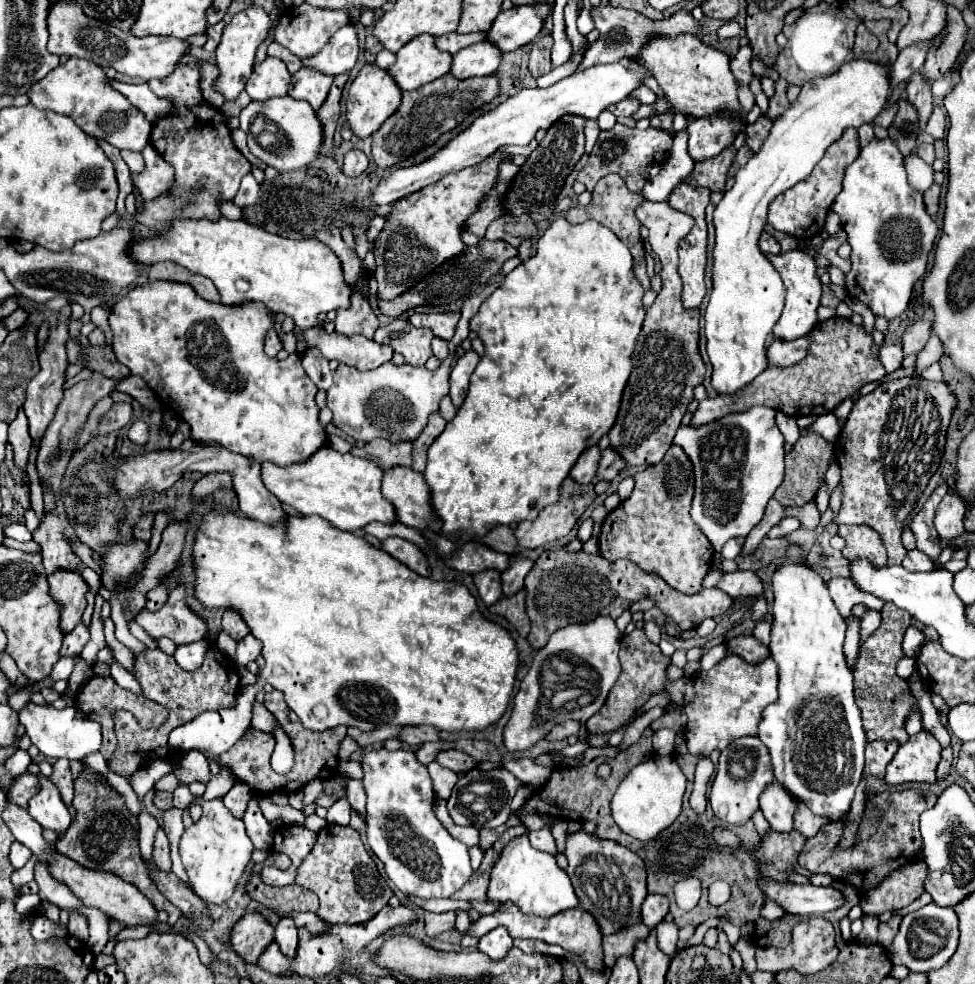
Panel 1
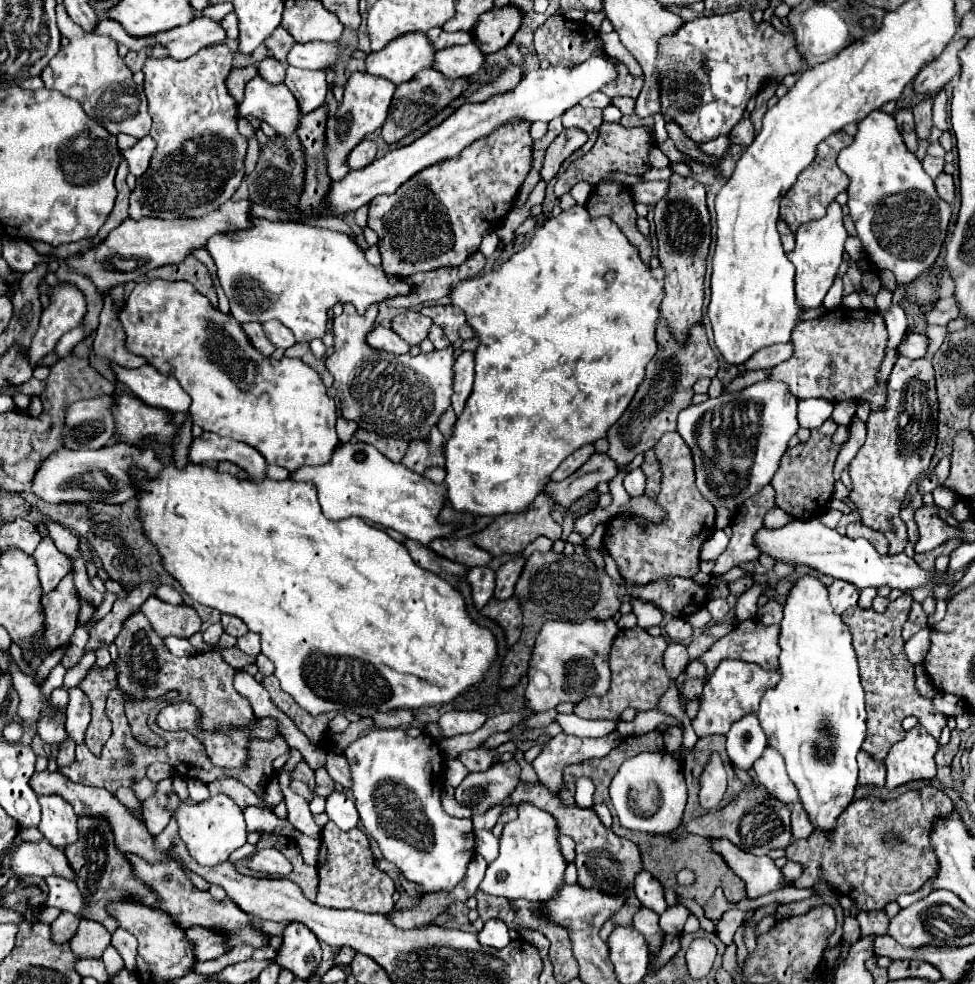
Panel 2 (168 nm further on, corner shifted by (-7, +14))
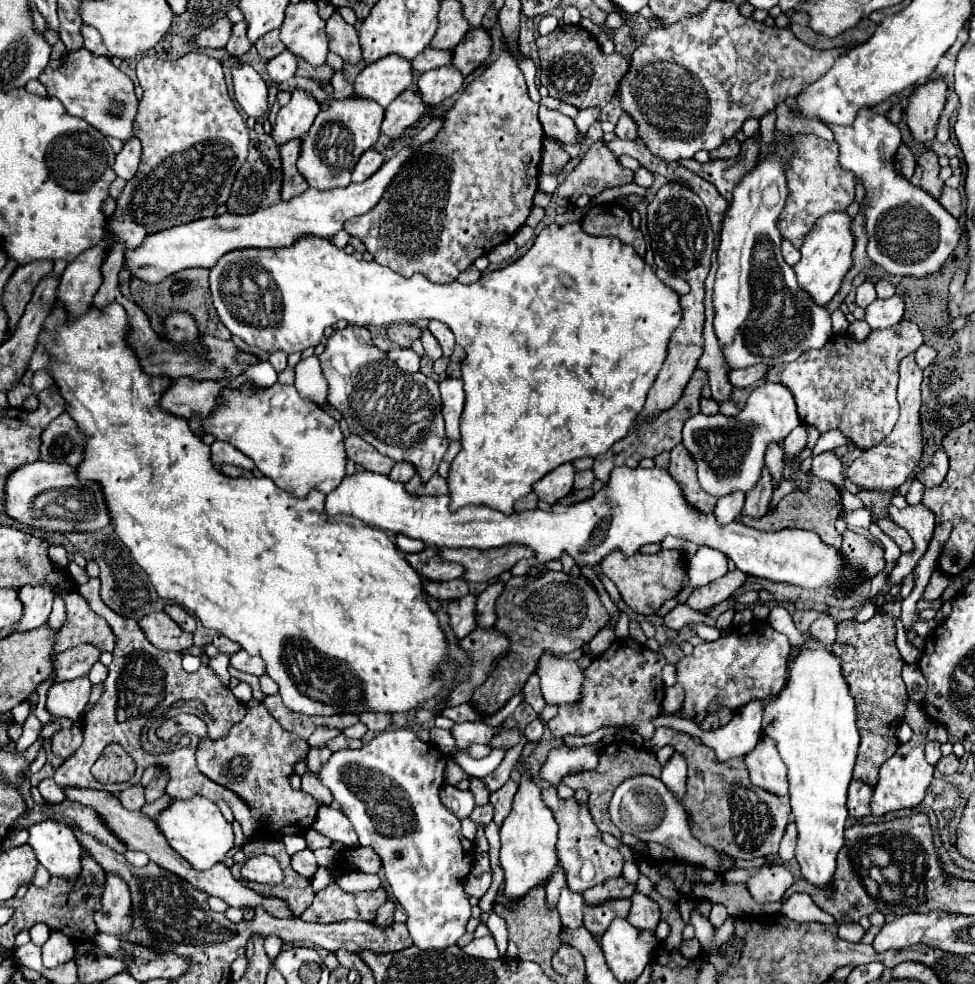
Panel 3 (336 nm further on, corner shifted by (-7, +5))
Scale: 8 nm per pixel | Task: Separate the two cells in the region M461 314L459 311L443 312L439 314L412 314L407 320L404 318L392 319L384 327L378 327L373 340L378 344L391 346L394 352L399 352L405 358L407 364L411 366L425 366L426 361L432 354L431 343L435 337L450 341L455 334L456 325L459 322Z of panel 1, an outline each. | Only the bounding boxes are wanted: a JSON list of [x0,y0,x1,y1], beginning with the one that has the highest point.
[[407,311,461,341],[373,318,434,366]]

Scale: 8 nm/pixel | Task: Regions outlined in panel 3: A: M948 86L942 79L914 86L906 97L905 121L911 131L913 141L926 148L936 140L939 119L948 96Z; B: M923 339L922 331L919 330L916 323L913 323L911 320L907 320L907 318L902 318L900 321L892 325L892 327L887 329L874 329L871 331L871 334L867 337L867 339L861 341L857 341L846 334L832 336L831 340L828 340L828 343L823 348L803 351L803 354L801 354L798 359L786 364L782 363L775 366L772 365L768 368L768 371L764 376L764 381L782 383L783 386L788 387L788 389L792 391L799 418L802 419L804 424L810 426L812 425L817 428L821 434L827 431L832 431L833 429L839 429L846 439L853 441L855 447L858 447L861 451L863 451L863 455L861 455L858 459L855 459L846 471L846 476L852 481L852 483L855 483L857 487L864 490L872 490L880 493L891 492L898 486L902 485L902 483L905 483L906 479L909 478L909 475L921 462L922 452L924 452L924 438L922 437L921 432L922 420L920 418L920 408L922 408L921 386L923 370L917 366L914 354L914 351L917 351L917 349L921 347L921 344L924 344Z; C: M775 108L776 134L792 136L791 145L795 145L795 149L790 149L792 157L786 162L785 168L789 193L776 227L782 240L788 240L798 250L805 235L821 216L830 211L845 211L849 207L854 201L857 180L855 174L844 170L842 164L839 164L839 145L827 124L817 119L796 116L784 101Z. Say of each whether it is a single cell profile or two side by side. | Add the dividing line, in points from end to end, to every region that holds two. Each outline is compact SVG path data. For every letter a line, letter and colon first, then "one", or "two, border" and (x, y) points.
A: one
B: two, border (913, 353), (898, 363), (896, 401), (899, 412), (894, 427), (880, 442), (863, 451)
C: two, border (793, 137), (797, 133), (812, 133), (820, 138), (834, 141)

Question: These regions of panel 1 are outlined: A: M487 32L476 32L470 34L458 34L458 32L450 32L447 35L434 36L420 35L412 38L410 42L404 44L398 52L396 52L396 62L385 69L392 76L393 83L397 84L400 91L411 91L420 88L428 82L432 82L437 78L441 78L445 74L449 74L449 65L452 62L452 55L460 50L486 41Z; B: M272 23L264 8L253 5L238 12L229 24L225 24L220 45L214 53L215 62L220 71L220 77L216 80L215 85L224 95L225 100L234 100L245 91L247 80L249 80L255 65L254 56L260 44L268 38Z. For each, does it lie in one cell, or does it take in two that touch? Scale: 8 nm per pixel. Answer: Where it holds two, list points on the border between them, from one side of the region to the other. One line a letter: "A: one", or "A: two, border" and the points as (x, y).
A: two, border (435, 39), (435, 45), (451, 55)
B: one

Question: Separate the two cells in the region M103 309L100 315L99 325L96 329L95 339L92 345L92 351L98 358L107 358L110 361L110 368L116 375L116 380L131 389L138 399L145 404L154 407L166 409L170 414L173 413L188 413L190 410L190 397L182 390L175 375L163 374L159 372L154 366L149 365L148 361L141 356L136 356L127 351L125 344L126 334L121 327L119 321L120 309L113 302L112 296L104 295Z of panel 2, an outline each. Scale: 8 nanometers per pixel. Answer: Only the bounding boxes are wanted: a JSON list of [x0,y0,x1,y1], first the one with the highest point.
[[92,295,148,369],[110,363,190,414]]

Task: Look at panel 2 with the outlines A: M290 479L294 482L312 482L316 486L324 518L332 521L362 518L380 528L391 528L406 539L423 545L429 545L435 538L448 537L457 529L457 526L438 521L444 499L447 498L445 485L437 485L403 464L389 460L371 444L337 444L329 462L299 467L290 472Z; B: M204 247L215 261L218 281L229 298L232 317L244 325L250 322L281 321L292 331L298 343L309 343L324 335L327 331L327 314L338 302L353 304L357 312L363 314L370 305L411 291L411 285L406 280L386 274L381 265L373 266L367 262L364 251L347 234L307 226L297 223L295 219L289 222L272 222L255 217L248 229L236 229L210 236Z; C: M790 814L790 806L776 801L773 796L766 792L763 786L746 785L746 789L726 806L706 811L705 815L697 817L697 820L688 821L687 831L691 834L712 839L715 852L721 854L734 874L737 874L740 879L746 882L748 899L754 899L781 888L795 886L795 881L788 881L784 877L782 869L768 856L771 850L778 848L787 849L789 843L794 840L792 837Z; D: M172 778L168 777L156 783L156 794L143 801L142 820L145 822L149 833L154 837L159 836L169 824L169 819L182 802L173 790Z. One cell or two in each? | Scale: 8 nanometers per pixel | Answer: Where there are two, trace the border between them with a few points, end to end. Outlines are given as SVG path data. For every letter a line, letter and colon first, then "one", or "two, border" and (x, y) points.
A: one
B: one
C: two, border (712, 839), (725, 837), (745, 851), (756, 855), (767, 855)
D: one

